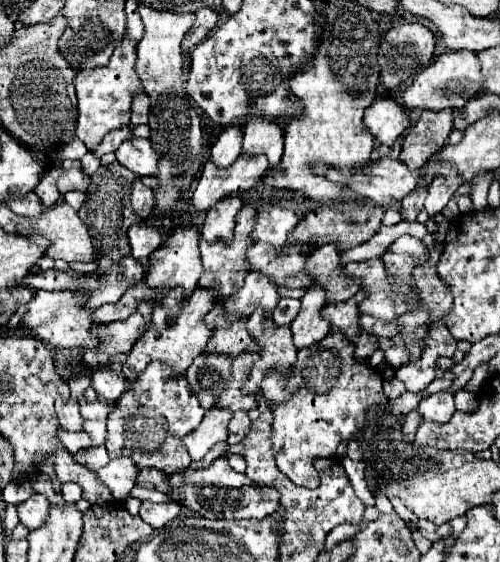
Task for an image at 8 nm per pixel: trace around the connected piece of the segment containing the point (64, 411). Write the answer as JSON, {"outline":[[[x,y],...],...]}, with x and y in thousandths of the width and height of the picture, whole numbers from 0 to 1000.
{"outline":[[[116,712],[112,719],[112,737],[120,747],[120,762],[136,765],[136,769],[164,769],[164,740],[156,733],[156,719],[148,719],[144,712]]]}

